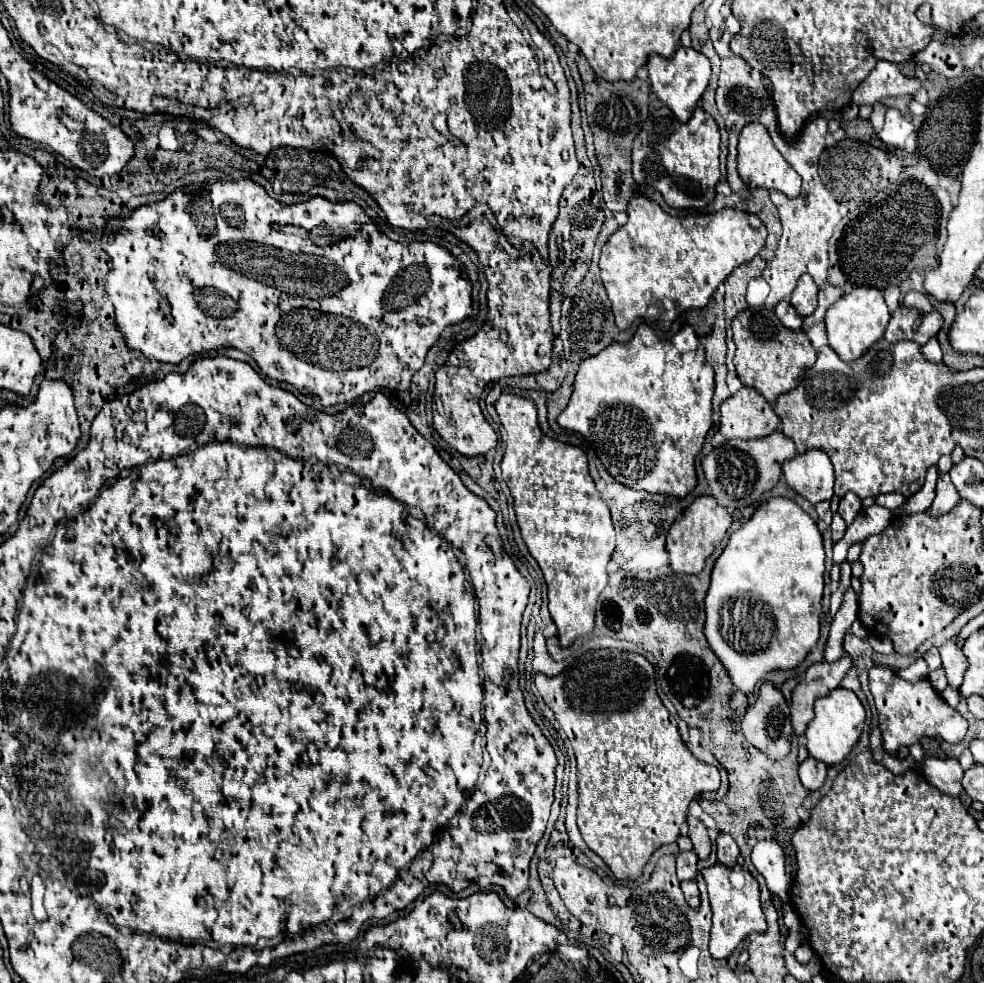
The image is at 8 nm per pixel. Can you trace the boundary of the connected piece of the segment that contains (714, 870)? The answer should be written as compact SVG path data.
M714 865L702 869L702 877L708 887L708 899L712 909L712 931L710 931L710 953L714 959L726 959L748 933L766 931L766 919L760 909L760 889L758 881L737 865L728 869L724 865Z

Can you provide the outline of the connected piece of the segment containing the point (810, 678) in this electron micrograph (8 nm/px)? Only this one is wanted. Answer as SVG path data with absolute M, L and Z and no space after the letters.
M848 653L842 655L842 659L834 663L816 663L808 667L804 679L796 685L792 691L792 731L794 735L804 735L808 723L814 719L814 701L818 695L828 695L832 689L836 689L850 669L852 659Z

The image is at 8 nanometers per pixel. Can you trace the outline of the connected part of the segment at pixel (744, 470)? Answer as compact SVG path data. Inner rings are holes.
M774 431L764 439L724 441L718 449L712 449L702 459L702 469L706 475L708 487L712 491L712 497L718 501L718 505L728 507L728 509L740 509L740 507L752 505L766 491L770 491L782 475L782 463L786 459L792 459L794 455L796 455L794 441L788 439L782 431Z

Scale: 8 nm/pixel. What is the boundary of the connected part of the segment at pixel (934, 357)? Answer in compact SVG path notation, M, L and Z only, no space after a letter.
M932 337L926 345L922 345L922 355L928 359L928 361L934 361L934 363L940 363L942 361L942 349L940 349L940 343L936 337Z

